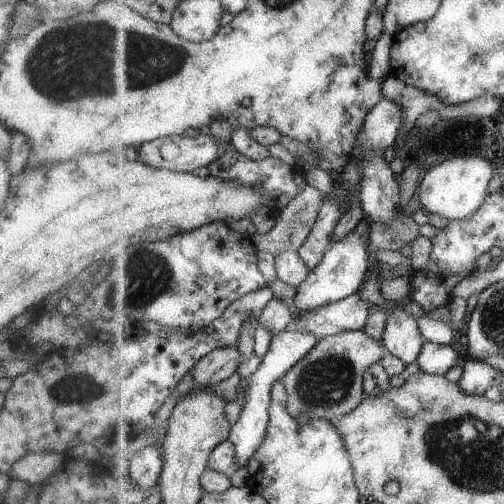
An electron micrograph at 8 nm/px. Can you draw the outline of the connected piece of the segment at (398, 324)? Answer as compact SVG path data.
M396 304L388 310L389 320L382 336L382 343L393 356L400 358L406 365L413 364L420 357L422 346L426 343L421 327L415 316L407 314L403 308L396 308Z

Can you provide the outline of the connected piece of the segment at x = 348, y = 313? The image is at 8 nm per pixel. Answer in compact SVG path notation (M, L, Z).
M359 293L318 309L300 311L292 308L292 328L303 333L316 334L320 339L342 332L361 330L367 324L373 306Z

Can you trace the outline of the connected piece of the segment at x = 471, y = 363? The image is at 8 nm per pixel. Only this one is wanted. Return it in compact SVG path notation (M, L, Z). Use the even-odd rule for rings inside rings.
M469 359L461 365L464 373L459 384L467 394L484 395L487 388L501 382L501 374L503 373L491 368L483 361Z

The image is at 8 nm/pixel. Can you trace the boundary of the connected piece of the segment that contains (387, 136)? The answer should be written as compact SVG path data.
M383 97L367 115L362 131L355 142L356 151L366 147L383 154L384 149L394 148L403 124L403 108Z

